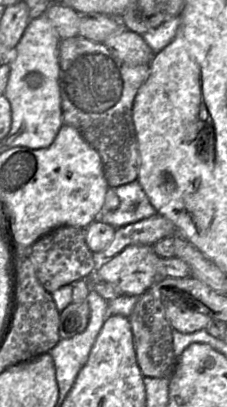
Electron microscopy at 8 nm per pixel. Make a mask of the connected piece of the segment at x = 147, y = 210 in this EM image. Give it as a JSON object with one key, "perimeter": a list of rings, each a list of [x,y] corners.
{"perimeter":[[[137,179],[115,187],[114,191],[120,200],[118,208],[108,212],[101,210],[97,220],[120,228],[157,213]]]}

